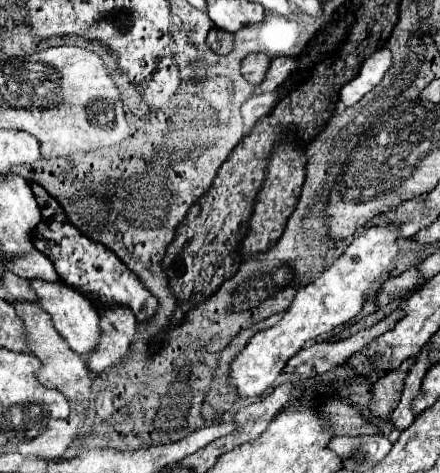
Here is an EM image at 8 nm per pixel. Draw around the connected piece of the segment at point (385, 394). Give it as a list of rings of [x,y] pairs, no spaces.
[[[407,359],[399,369],[389,371],[389,375],[383,375],[377,383],[375,383],[375,397],[371,401],[371,413],[379,419],[387,419],[393,409],[397,407],[399,399],[401,399],[401,391],[405,385],[405,377],[409,373],[409,369],[413,367],[415,359]]]

